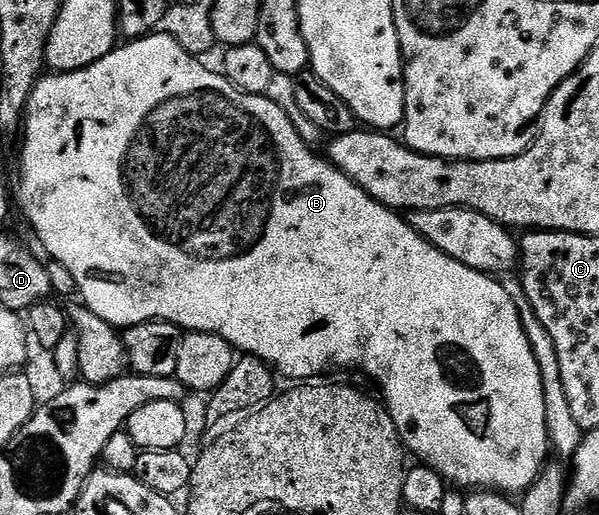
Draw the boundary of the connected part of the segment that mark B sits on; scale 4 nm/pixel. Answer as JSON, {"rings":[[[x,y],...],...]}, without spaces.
{"rings":[[[155,32],[146,37],[137,37],[121,44],[113,49],[110,55],[98,59],[85,69],[70,71],[69,73],[49,72],[41,76],[40,81],[34,87],[34,91],[28,100],[28,111],[24,114],[24,127],[22,130],[22,142],[24,141],[24,150],[20,153],[20,205],[24,208],[24,217],[32,224],[32,229],[36,232],[36,237],[40,240],[40,245],[49,254],[51,260],[62,263],[70,275],[74,275],[74,283],[78,290],[78,297],[83,304],[88,306],[88,310],[98,319],[106,319],[106,323],[117,327],[127,327],[129,325],[141,325],[147,321],[168,321],[172,325],[180,326],[181,330],[191,331],[193,333],[213,333],[222,339],[226,339],[232,345],[233,349],[241,354],[252,354],[260,357],[267,363],[279,376],[293,377],[293,382],[308,383],[319,375],[323,369],[329,365],[343,365],[346,369],[360,368],[362,372],[369,373],[376,380],[376,385],[380,388],[379,396],[386,406],[389,415],[394,419],[394,427],[398,431],[401,442],[409,454],[412,453],[429,469],[438,471],[438,475],[443,477],[445,482],[459,487],[464,491],[495,491],[505,495],[520,495],[524,490],[530,488],[540,472],[543,471],[546,462],[550,457],[550,442],[548,440],[548,428],[546,427],[546,399],[544,398],[544,384],[542,383],[542,371],[538,367],[538,359],[530,347],[530,339],[526,339],[526,331],[522,327],[522,319],[514,299],[506,295],[503,284],[495,276],[479,273],[477,269],[466,267],[458,263],[458,259],[450,259],[438,247],[431,245],[425,237],[420,237],[418,231],[408,224],[407,220],[397,210],[387,209],[382,203],[378,203],[358,183],[351,181],[346,174],[333,165],[331,161],[320,157],[313,146],[308,145],[298,135],[294,123],[290,123],[290,115],[278,107],[266,95],[250,95],[244,93],[234,83],[230,83],[224,78],[223,72],[207,69],[205,62],[199,57],[193,57],[178,44],[170,35],[162,32]]]}

